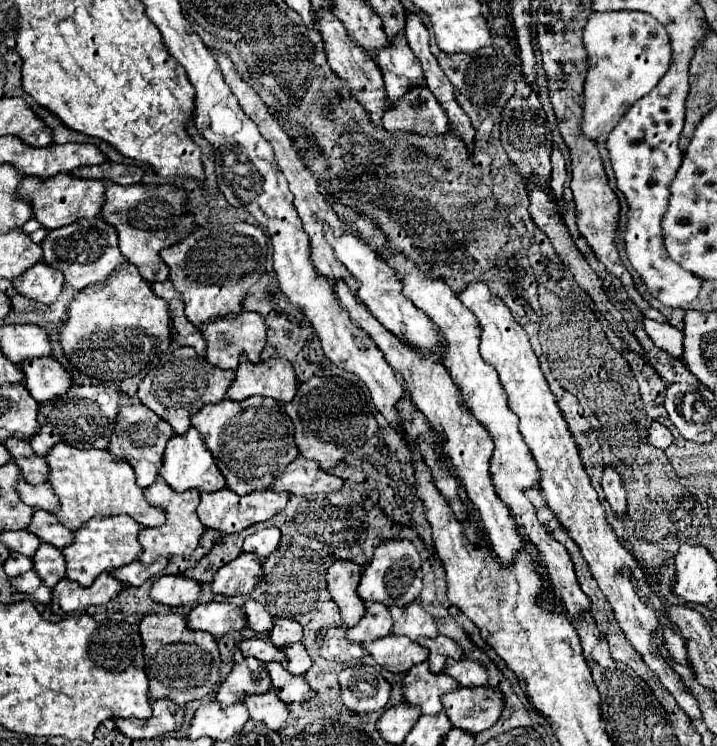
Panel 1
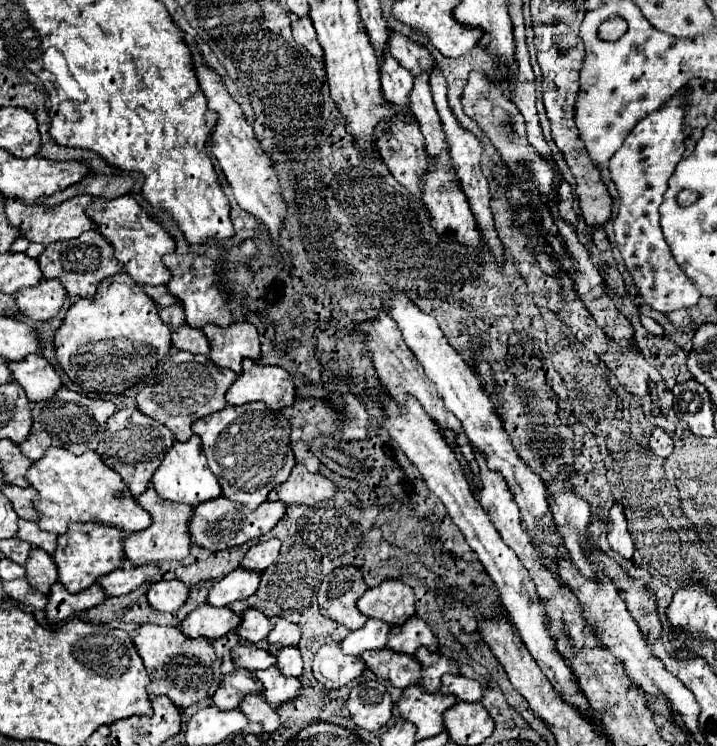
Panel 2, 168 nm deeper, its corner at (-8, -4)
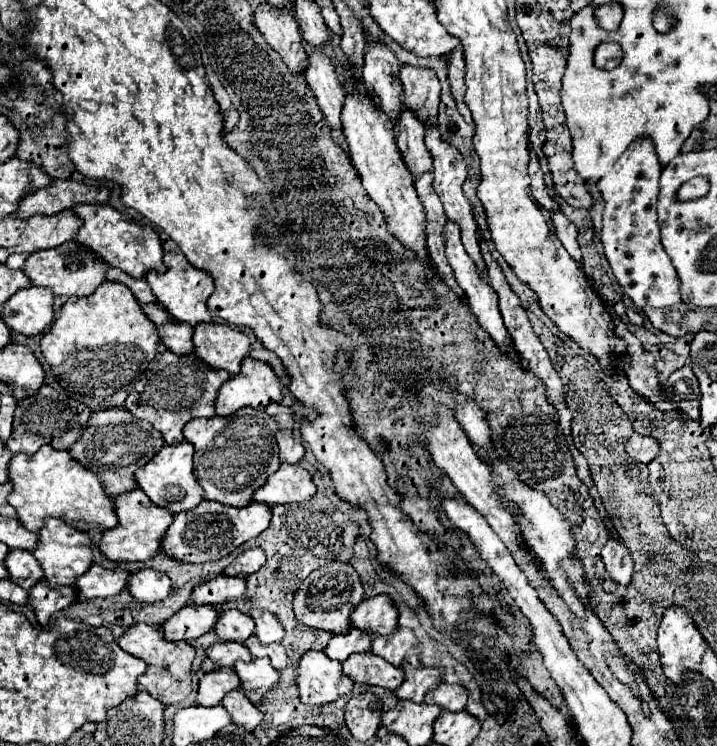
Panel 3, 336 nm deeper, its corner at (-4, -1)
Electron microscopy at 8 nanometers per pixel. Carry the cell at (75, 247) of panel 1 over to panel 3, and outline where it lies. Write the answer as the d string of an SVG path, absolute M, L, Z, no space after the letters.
M70 239L60 247L32 253L22 269L32 279L34 285L48 287L54 291L54 295L86 297L98 289L98 285L104 281L110 265L104 263L104 259L100 259L98 255L94 255L90 247L84 247L82 243L74 243L74 239Z

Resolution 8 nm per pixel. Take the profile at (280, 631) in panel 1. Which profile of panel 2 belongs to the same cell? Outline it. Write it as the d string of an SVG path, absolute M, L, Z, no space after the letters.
M278 618L274 620L274 628L268 634L268 644L280 644L280 646L296 646L300 642L300 626Z

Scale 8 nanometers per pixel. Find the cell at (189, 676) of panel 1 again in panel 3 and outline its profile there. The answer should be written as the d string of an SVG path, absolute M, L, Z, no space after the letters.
M138 623L136 627L130 627L120 639L118 645L134 655L146 661L148 671L138 679L138 685L144 687L150 695L160 699L164 705L176 705L182 703L192 693L192 661L196 655L196 649L186 641L166 641L162 631L158 627L148 627L146 623Z

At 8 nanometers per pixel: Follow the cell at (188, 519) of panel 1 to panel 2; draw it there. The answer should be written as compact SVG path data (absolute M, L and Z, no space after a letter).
M148 488L140 498L136 498L136 502L152 516L152 526L148 526L148 530L126 536L124 540L126 560L130 560L134 566L162 560L184 560L192 548L188 534L188 520L192 516L192 506L162 500L160 496L156 496L154 488Z

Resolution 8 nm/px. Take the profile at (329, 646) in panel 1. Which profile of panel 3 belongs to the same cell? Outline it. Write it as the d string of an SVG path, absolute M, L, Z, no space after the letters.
M306 651L300 659L296 677L300 699L308 705L322 705L346 695L354 681L344 675L342 663L330 659L324 651Z

